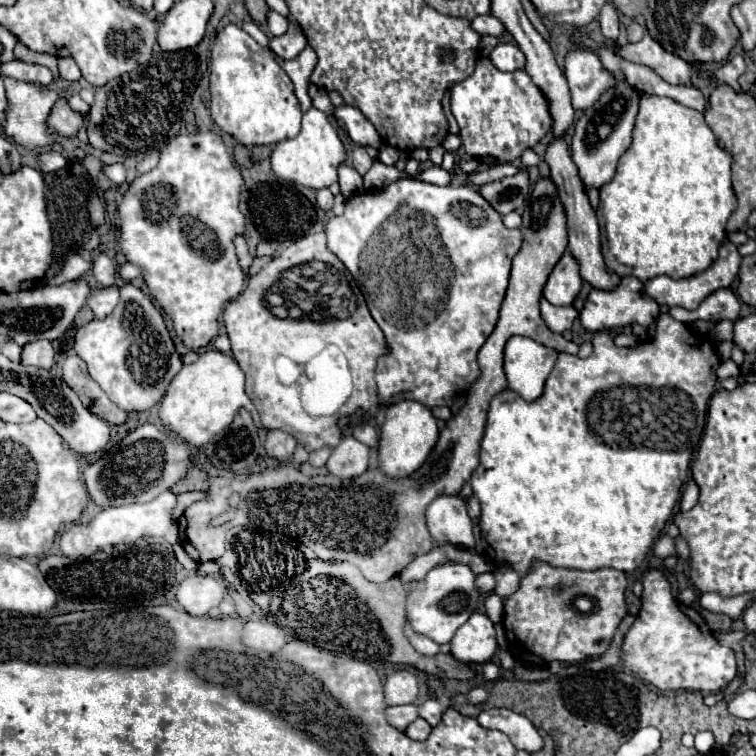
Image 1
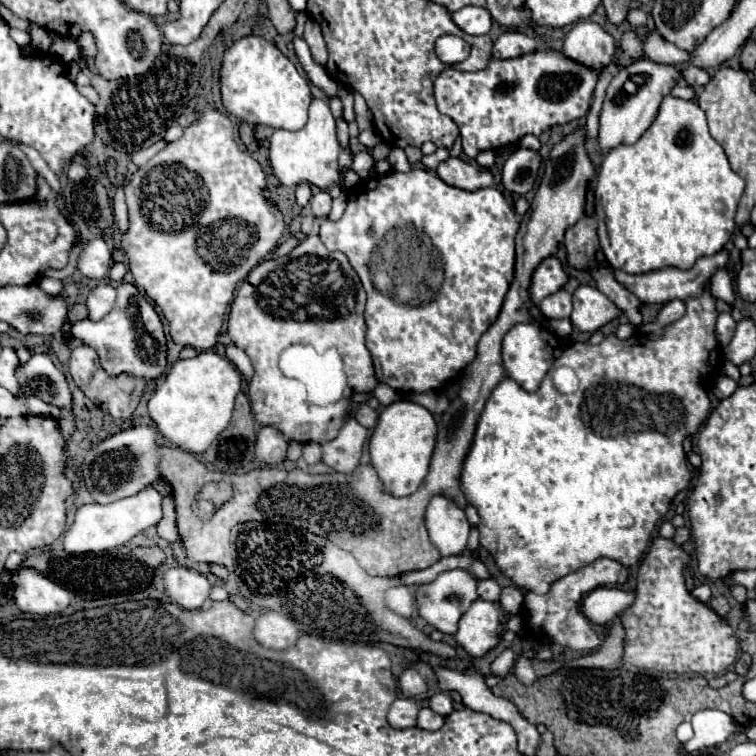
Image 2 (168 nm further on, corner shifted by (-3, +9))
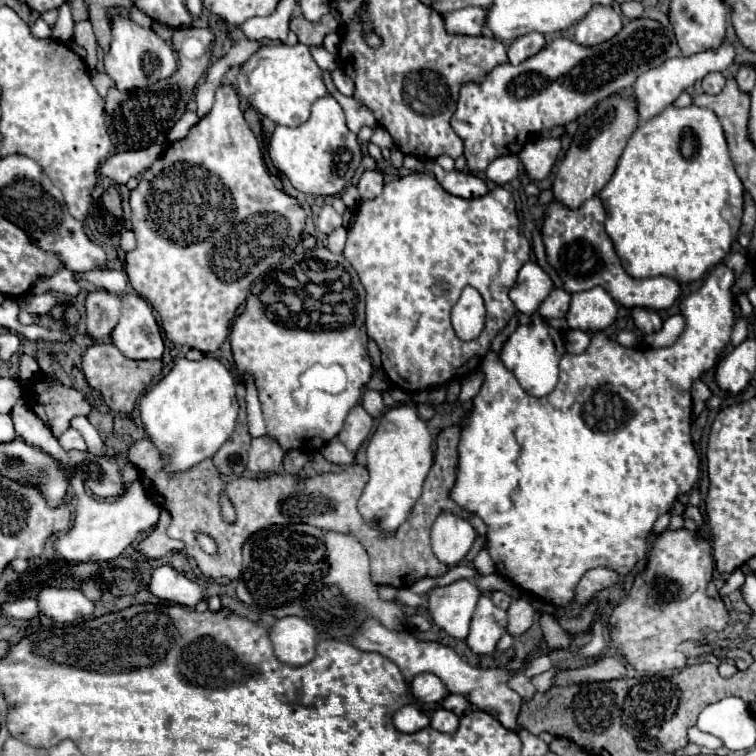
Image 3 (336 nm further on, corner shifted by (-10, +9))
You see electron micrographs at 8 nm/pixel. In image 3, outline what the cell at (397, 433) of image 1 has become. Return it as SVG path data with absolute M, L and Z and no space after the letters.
M398 404L390 408L366 448L366 466L370 480L358 502L358 510L366 520L378 520L384 534L394 532L410 514L414 502L422 494L422 484L432 466L432 434L428 422L416 414L414 406Z

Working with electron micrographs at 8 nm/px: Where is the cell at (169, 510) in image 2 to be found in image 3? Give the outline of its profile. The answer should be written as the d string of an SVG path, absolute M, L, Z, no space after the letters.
M162 510L156 528L148 534L146 540L140 542L140 550L144 552L146 558L150 558L150 560L152 558L162 558L162 556L166 556L172 550L182 550L184 548L184 542L182 540L172 540L166 534L168 526L170 526L170 512Z

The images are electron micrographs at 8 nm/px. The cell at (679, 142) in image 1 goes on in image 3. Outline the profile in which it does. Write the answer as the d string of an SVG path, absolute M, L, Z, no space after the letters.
M690 104L686 108L668 106L656 118L652 118L648 122L642 122L638 126L638 130L630 136L630 140L628 140L628 144L626 144L626 148L622 152L622 158L618 160L616 172L610 178L610 182L600 190L600 198L602 198L604 208L606 208L606 232L608 232L610 240L612 240L612 244L614 244L614 250L616 250L624 270L634 278L672 276L672 274L674 274L672 278L676 278L680 282L694 282L694 280L702 278L710 268L720 264L730 254L730 248L732 248L732 242L738 236L740 220L742 220L742 212L744 212L744 186L742 186L742 180L738 178L738 174L734 170L734 164L730 160L722 126L720 126L720 122L718 122L718 118L716 118L716 114L712 110L700 108L696 104Z

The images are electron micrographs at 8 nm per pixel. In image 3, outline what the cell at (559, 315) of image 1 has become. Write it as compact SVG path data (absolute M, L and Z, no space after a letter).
M554 288L550 296L542 302L538 314L544 318L564 318L570 310L570 294L562 288Z

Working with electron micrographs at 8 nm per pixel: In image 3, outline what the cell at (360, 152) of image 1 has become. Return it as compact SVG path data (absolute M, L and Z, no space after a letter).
M366 170L358 182L358 190L360 190L362 200L376 198L378 194L382 194L382 186L384 186L384 176L378 170Z

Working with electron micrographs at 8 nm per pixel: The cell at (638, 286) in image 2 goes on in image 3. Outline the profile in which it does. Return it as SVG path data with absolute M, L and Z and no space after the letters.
M598 196L586 200L582 208L568 210L560 202L552 202L546 210L546 222L542 228L542 238L548 254L550 266L560 274L564 282L564 290L574 294L580 290L590 290L594 286L602 286L612 298L626 306L644 306L650 310L666 310L670 308L682 292L682 284L668 276L656 278L632 278L624 272L616 252L612 250L612 240L604 230L606 210Z

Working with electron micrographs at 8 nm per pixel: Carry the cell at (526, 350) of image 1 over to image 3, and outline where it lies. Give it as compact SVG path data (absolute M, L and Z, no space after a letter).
M534 314L532 324L518 326L516 332L508 338L508 342L500 352L500 360L516 376L520 386L530 396L546 396L554 390L558 382L558 362L564 354L566 348L562 334L556 328L552 328L546 320L542 320L538 314Z

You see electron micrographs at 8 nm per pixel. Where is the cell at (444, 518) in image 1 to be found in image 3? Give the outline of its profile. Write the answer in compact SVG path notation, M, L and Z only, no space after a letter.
M442 512L432 526L432 550L448 566L456 566L466 558L474 538L472 524L452 512Z

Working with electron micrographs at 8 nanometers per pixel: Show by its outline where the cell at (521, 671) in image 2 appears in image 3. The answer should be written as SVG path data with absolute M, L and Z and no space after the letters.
M552 668L552 670L548 670L548 672L544 672L544 674L538 674L538 676L534 676L534 678L532 678L532 684L536 686L536 690L546 692L546 690L552 686L552 678L554 678L554 674L556 674L556 670L554 670L554 668Z

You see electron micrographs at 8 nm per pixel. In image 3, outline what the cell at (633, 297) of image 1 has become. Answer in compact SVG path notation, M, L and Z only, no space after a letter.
M590 288L572 294L570 312L566 316L570 328L584 332L598 332L608 328L618 314L618 306L604 288Z

